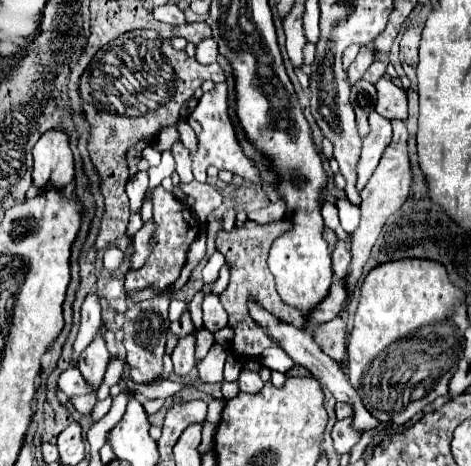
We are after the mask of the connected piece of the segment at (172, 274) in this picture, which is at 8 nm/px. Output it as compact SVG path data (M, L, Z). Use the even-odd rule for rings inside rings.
M156 187L154 191L154 247L148 255L146 263L138 269L126 275L126 289L142 289L142 287L168 287L174 283L180 275L180 269L186 261L186 251L190 243L196 239L200 231L200 223L190 211L188 205L178 201L172 193L168 193L164 187Z

